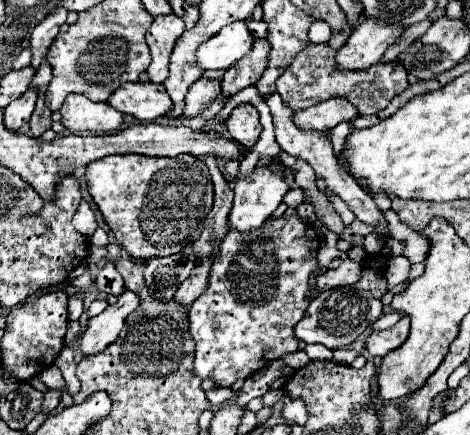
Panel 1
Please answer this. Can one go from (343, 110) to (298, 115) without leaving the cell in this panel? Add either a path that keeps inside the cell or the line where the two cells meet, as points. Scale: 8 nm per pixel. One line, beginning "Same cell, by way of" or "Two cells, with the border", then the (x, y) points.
Same cell, by way of (312, 119)

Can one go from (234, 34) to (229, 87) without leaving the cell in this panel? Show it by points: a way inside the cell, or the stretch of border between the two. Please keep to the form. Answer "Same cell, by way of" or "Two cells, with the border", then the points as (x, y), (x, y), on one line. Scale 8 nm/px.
Two cells, with the border (225, 70), (249, 53), (254, 38)

